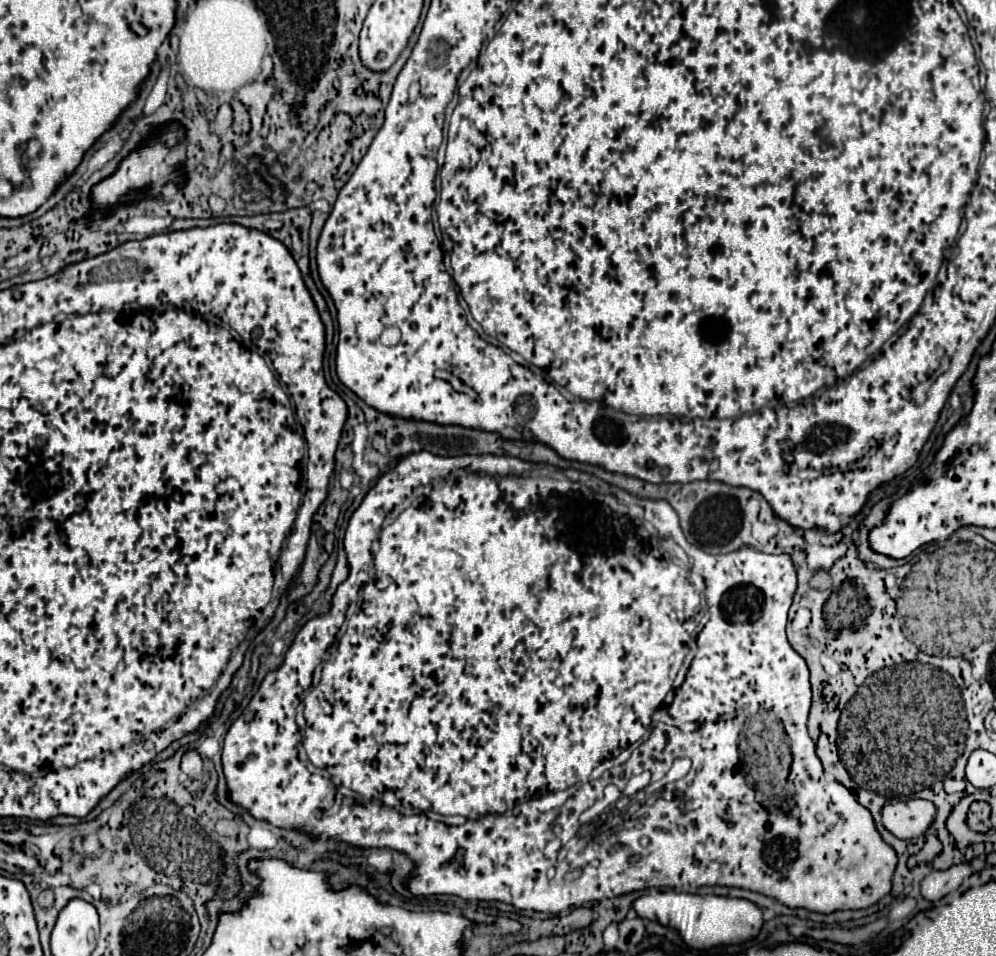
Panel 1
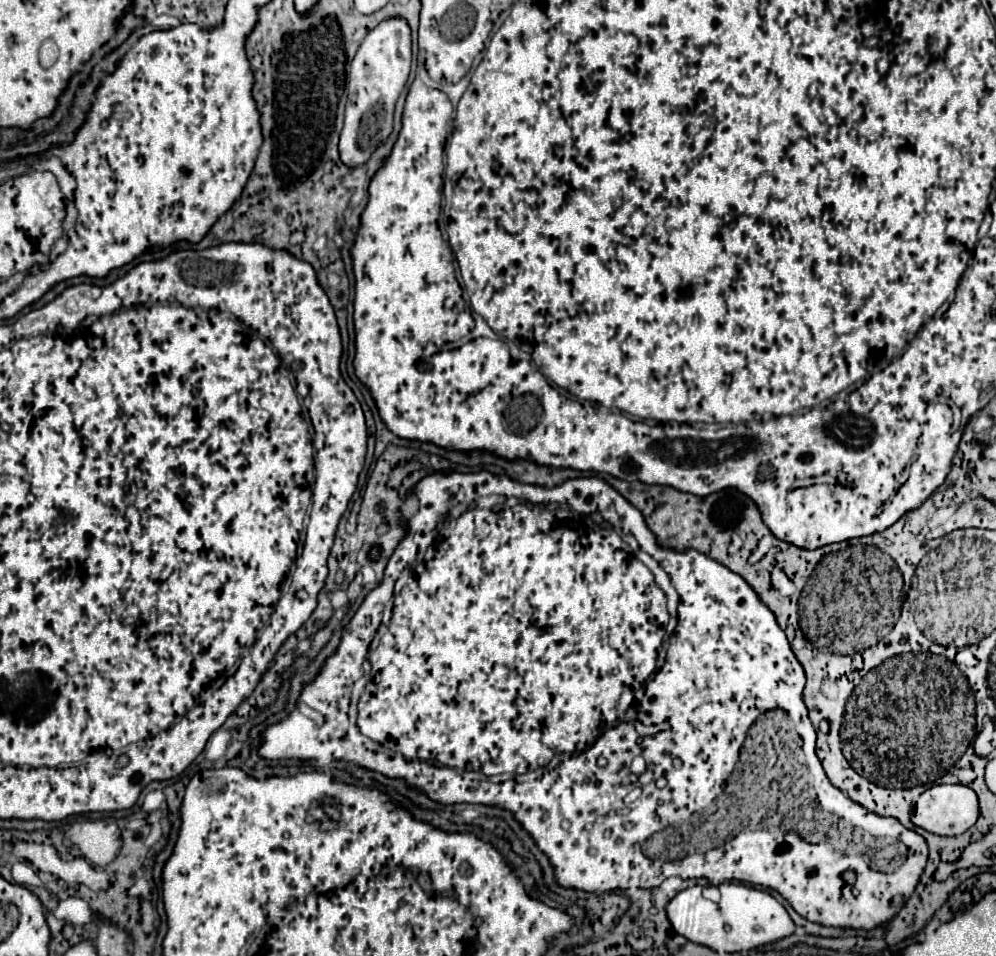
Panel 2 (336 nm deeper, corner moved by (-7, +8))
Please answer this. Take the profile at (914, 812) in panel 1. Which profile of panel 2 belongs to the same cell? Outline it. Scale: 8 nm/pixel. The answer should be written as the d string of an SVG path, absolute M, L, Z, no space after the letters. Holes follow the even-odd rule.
M935 785L919 795L911 809L911 823L935 835L961 835L975 825L979 815L977 795L965 785Z

